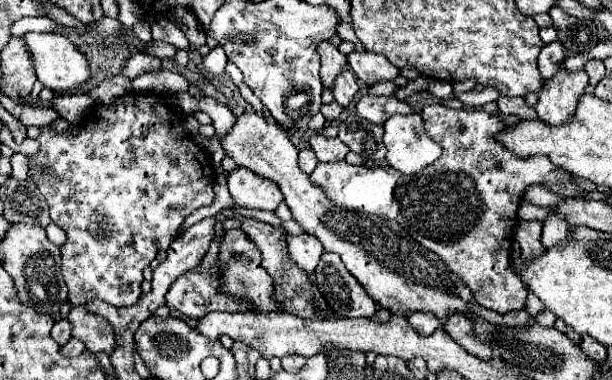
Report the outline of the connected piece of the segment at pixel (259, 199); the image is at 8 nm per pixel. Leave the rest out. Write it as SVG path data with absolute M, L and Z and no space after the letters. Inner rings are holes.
M236 168L228 174L228 190L238 206L258 208L258 210L276 210L284 200L280 188L266 178L256 176L250 170Z

